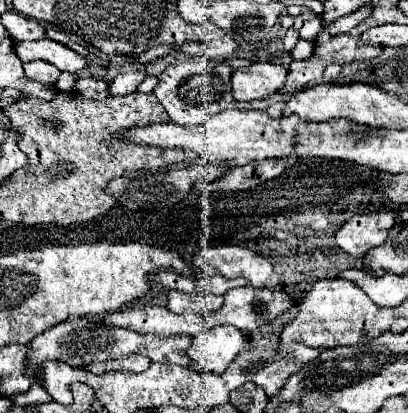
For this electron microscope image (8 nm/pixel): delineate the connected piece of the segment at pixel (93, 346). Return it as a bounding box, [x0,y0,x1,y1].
[27,319,191,373]

